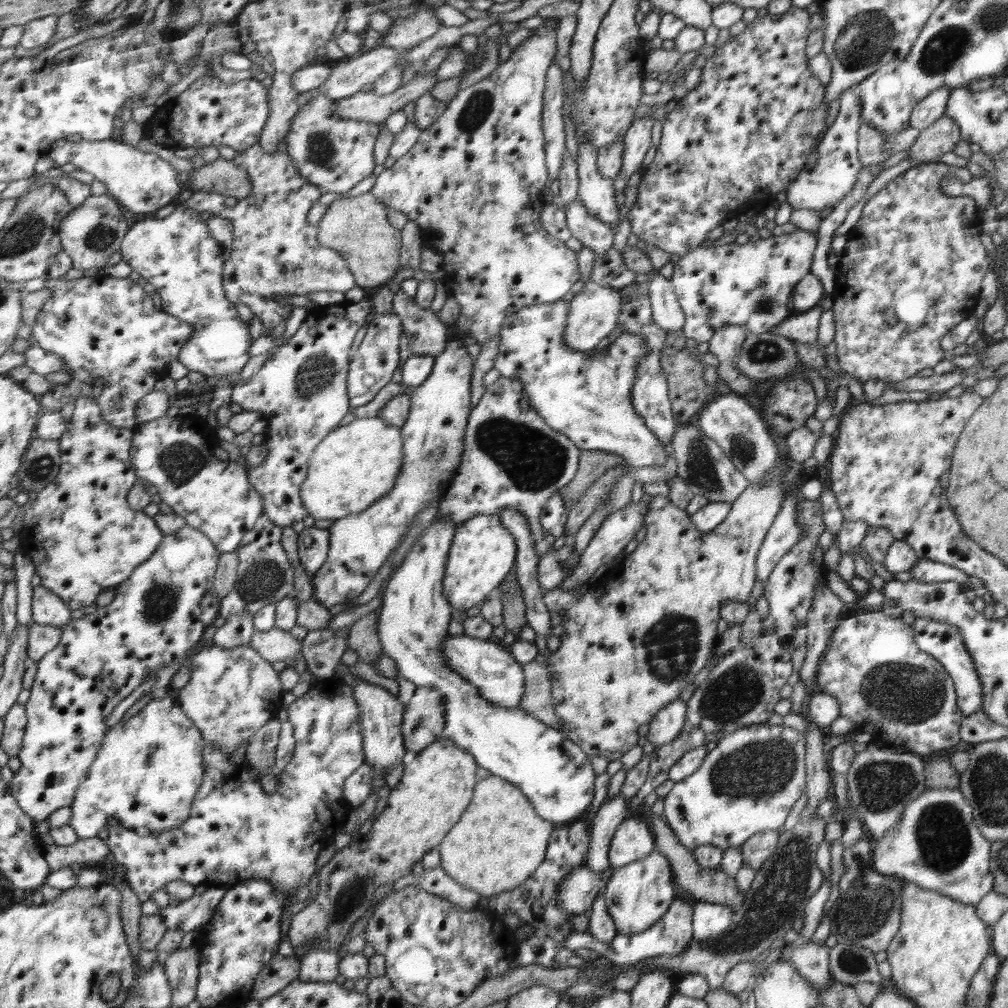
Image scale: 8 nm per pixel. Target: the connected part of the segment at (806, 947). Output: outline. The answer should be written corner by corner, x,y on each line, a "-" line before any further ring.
797,941
786,944
778,960
791,960
797,971
820,990
836,982
829,968
829,952
830,950
825,945

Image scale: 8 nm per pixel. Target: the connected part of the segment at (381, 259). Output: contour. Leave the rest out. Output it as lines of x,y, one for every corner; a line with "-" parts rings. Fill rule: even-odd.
372,193
353,197
338,197
326,208
319,226
319,241
331,247
349,263
356,283
363,288
380,288
397,272
400,252
400,232
388,224
388,213
384,205

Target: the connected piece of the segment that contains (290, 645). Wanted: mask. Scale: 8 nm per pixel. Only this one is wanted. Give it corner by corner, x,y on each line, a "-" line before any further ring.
278,627
267,631
254,630
249,645
260,651
268,662
293,660
302,650
302,640
294,638
290,631

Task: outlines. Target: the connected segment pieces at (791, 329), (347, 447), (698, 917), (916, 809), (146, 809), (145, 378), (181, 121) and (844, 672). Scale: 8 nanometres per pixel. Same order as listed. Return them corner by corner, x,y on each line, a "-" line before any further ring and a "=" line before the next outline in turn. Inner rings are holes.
816,306
815,309
810,309
802,313
792,314
784,319
776,328
770,329
770,333
776,336
784,336
790,340
800,342
800,344
808,344
818,348
823,356
826,356
824,347
818,345
818,327
822,309
=
377,416
357,418
349,424
336,427
336,430
332,430
324,440
320,441
320,444
316,445
307,466
307,476
303,481
300,495
309,515
315,520
336,521
351,514
357,515
368,506
374,505
394,487
395,478
402,470
403,446
400,427
392,426
384,418
=
698,901
693,906
693,938
699,940
720,936
731,926
734,911
731,907
720,903
=
928,789
902,811
900,819
890,827
884,837
876,840
875,864
880,874
892,874
905,882
926,890
934,890
957,901
971,905
978,904
992,890
992,874
988,874
990,864
990,840
980,834
973,819
973,810
964,800
963,791
954,789
=
169,696
161,699
155,698
155,700
148,703
137,715
130,717
130,719
120,721
110,731
106,743
108,746
102,746
102,752
100,752
98,760
94,762
94,766
92,766
92,770
90,770
88,779
80,784
78,796
76,796
74,804
72,804
74,816
71,820
71,825
78,831
80,838
89,839
100,836
101,830
110,828
110,820
112,820
112,818
120,819
124,827
140,831
162,832
176,829
180,827
180,825
186,823
193,815
193,808
196,804
196,795
200,794
200,787
204,785
204,777
206,777
206,773
208,773
208,768
206,767
206,764
204,764
206,740
203,738
203,732
196,726
194,719
188,716
188,713
184,710
181,702
176,700
176,698
171,698
=
101,275
83,276
81,279
73,280
62,277
48,281
46,288
52,290
53,295
38,313
27,343
64,357
67,370
73,375
73,379
67,384
54,385
48,393
41,396
43,407
62,413
68,404
76,403
84,396
90,396
96,398
100,406
103,406
106,421
119,427
136,429
140,425
138,424
140,400
152,394
156,390
156,384
165,376
169,376
170,366
179,360
196,327
166,310
157,310
153,295
148,294
144,286
130,277
=
204,76
176,98
161,102
158,113
144,124
145,136
163,147
194,148
228,145
236,151
258,143
270,115
267,82
256,78
226,83
216,76
=
849,611
832,633
817,670
816,684
820,693
830,694
839,700
840,716
853,720
856,730
870,733
873,741
882,746
892,748
896,744
905,752
923,757
961,742
959,730
962,711
955,683
943,663
919,649
914,627
906,624
901,617
892,618
882,611
862,614

